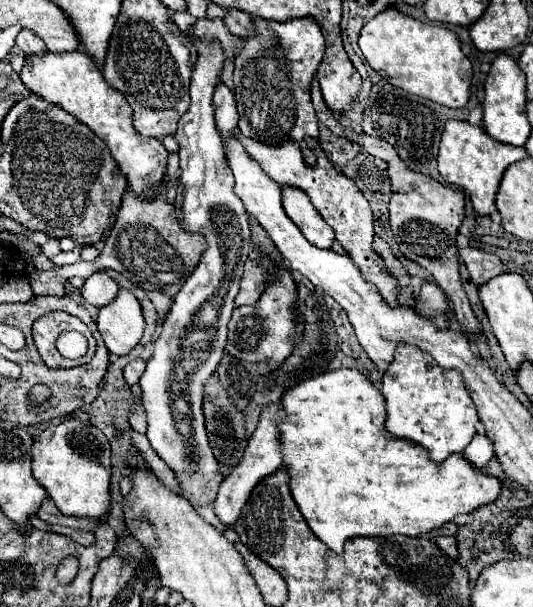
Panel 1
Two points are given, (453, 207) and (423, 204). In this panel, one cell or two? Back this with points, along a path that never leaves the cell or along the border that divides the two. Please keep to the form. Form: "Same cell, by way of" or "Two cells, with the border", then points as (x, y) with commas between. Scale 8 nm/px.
Same cell, by way of (452, 205), (442, 209)

